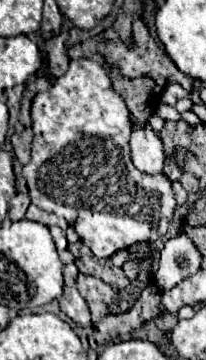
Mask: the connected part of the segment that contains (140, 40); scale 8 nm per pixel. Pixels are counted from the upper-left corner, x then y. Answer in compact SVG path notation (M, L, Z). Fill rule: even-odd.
M136 20L132 26L136 48L128 52L124 58L126 66L118 66L122 74L134 78L138 74L150 74L158 82L158 86L168 86L172 82L180 82L190 90L190 78L184 76L176 64L166 56L164 48L158 46L158 42L150 36L148 28L144 26L142 20Z

